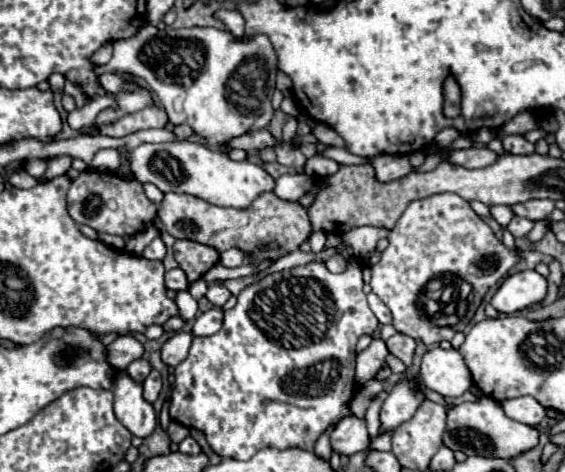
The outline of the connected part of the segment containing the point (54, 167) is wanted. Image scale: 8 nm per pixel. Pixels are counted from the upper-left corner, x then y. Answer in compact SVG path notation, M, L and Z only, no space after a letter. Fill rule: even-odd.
M68 155L56 157L56 159L48 161L48 169L46 169L46 173L44 173L40 179L42 179L42 181L46 181L46 179L60 177L60 175L64 175L64 173L70 169L70 165L72 165L72 159L70 159Z

